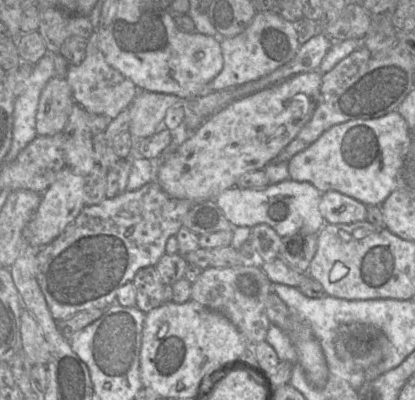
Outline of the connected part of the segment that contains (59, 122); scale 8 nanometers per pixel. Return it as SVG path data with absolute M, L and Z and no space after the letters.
M54 76L44 86L36 114L36 132L39 136L61 133L68 121L75 101L64 77Z

